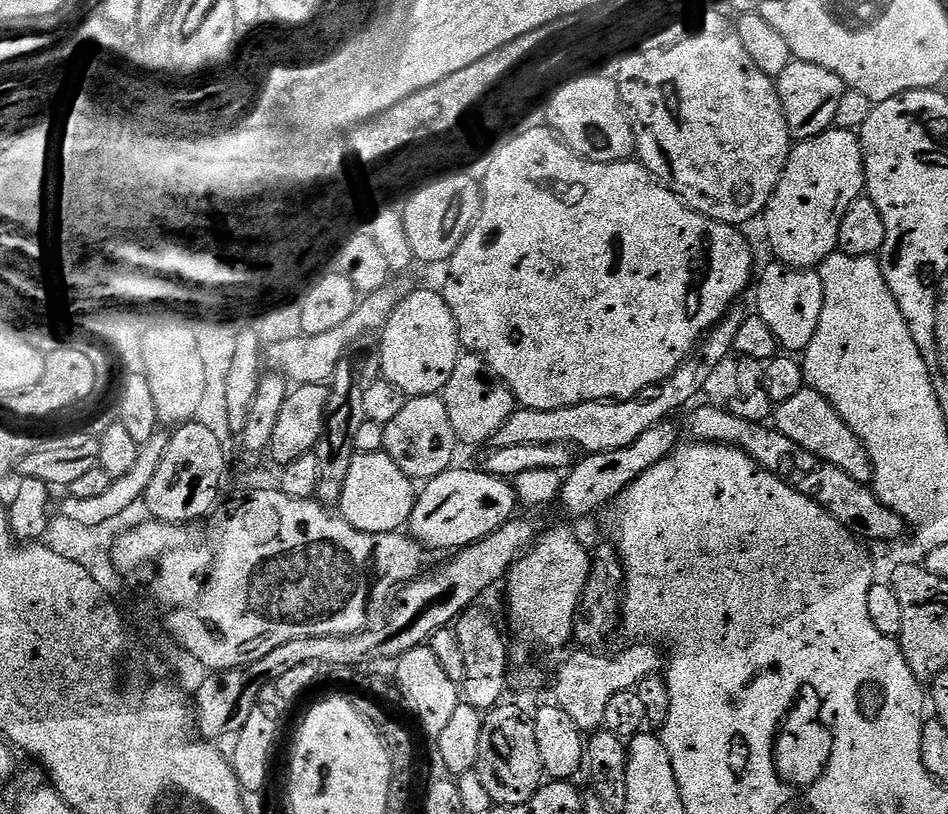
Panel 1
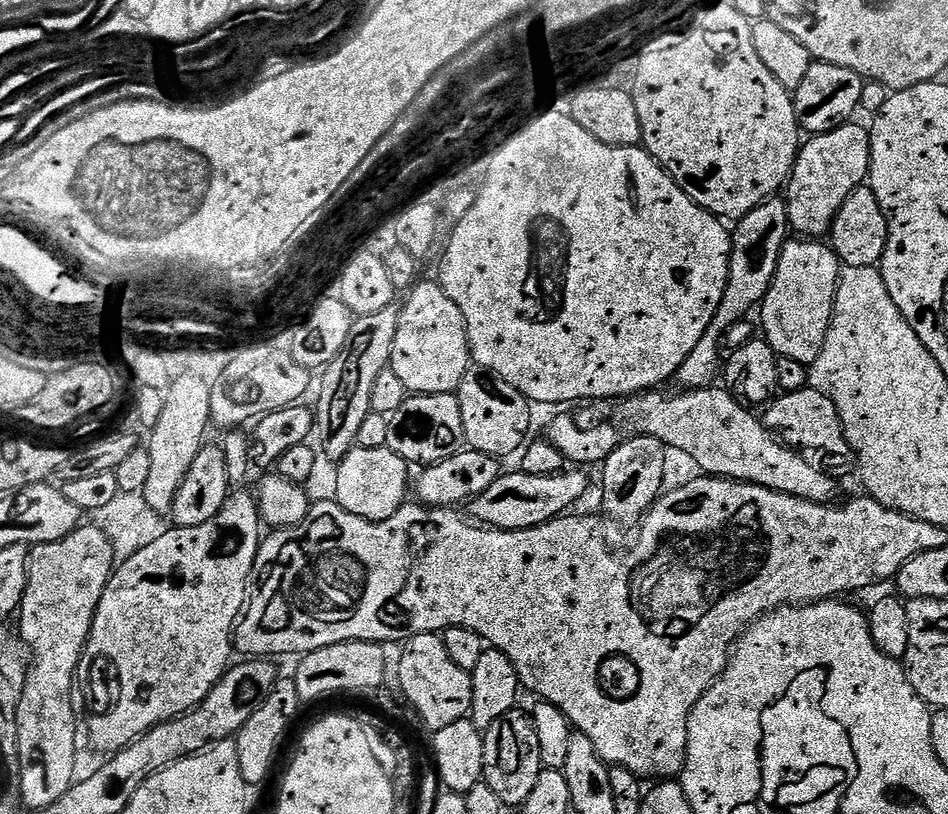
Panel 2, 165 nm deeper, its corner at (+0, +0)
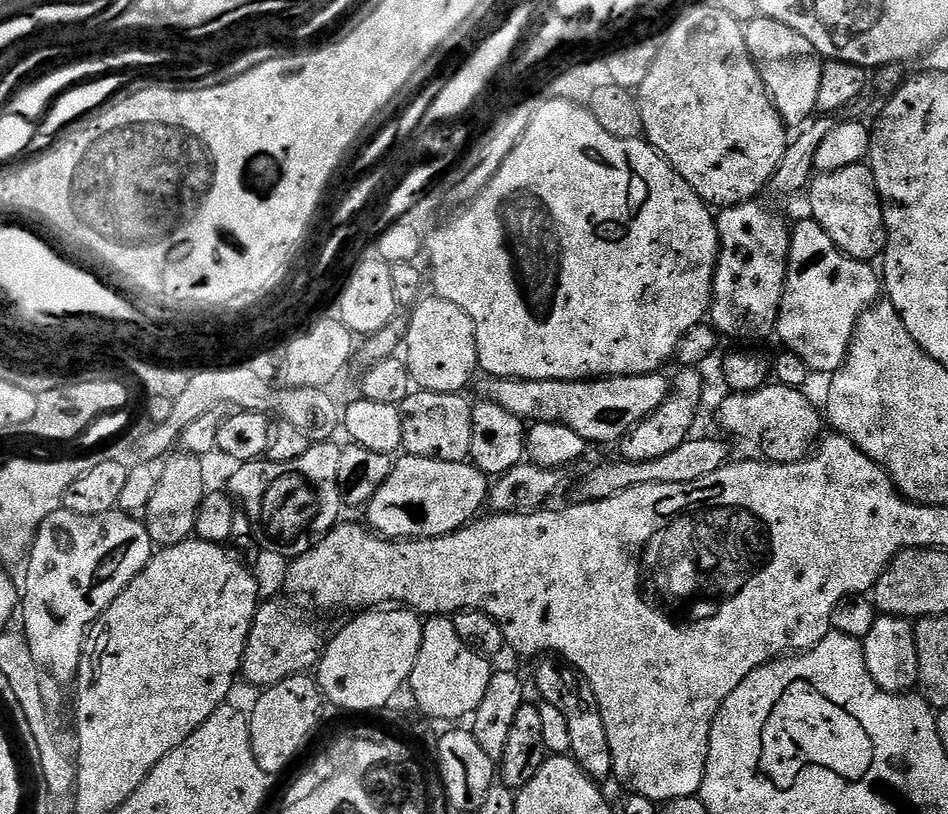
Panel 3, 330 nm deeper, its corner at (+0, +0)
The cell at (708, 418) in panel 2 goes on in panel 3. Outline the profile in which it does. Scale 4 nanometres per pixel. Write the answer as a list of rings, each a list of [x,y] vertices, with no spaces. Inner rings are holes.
[[[651,372],[645,376],[601,376],[599,380],[502,380],[484,378],[480,388],[483,395],[492,400],[502,410],[510,410],[510,414],[525,422],[537,424],[561,424],[574,434],[581,436],[589,445],[615,445],[629,432],[635,424],[642,422],[656,407],[666,399],[670,391],[670,380],[660,372]]]

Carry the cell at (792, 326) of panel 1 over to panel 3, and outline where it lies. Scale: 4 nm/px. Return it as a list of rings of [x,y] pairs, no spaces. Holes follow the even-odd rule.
[[[805,218],[791,233],[786,282],[774,336],[787,351],[806,362],[809,373],[831,374],[844,365],[858,318],[881,299],[882,280],[871,263],[840,252],[816,220]]]

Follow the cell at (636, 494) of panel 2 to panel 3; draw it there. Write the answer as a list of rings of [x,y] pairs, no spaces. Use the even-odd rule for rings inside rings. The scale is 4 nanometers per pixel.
[[[686,368],[677,373],[666,399],[618,442],[619,455],[623,459],[629,462],[650,462],[654,458],[662,458],[662,454],[670,454],[670,450],[689,440],[691,432],[688,431],[696,420],[696,411],[699,410],[700,399],[704,396],[704,380],[696,368]]]

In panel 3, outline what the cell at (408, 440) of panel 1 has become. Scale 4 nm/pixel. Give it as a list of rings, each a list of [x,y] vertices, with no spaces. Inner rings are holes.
[[[413,391],[399,404],[402,414],[402,448],[409,456],[425,456],[446,462],[467,461],[472,454],[473,405],[454,392]]]

